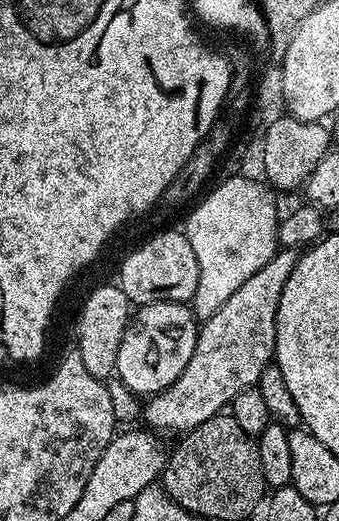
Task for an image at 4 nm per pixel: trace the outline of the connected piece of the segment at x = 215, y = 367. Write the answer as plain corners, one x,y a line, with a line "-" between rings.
278,248
274,257
251,275
215,315
200,322
197,346
179,379
164,393
150,396
149,406
144,406
143,421
145,417
144,424
150,430
161,435
190,433
199,423
207,423
207,419
232,406
239,391
256,386
259,375
263,375
277,352
279,295
283,295
283,287
291,279
298,256
297,249

